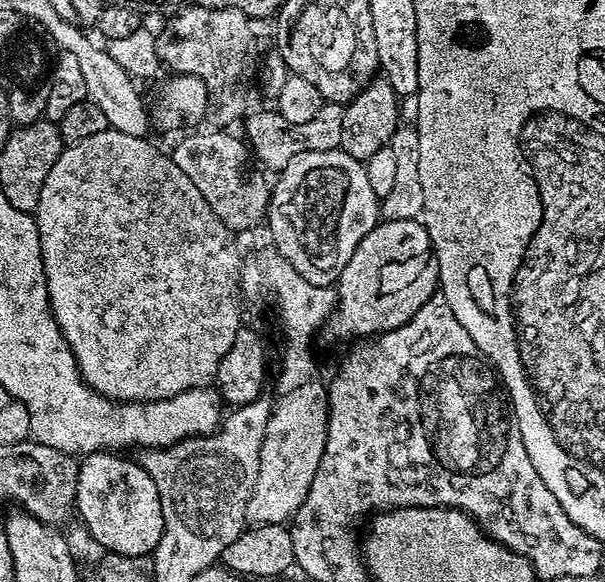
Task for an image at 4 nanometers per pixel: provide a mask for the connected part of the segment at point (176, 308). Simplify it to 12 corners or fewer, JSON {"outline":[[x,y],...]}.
{"outline":[[149,138],[63,146],[50,312],[120,403],[213,384],[243,256]]}

